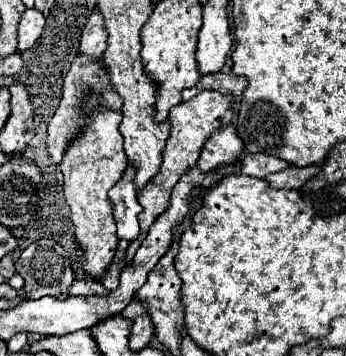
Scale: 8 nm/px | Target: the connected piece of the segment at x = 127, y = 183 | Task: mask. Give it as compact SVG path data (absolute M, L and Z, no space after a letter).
M129 161L123 177L109 191L109 199L113 203L113 215L117 221L117 237L127 241L133 241L139 235L137 215L141 211L141 205L137 203L137 187L133 179L135 179L135 165Z

